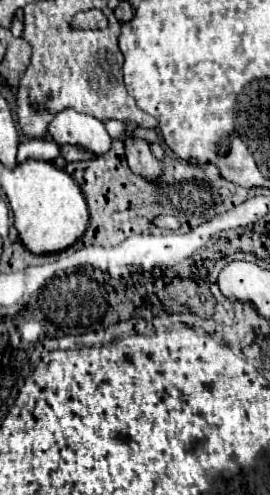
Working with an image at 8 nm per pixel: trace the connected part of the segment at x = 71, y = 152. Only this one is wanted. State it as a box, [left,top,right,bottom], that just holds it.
[61,145,93,161]

